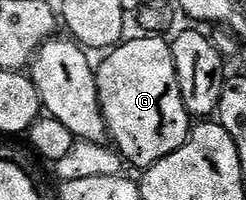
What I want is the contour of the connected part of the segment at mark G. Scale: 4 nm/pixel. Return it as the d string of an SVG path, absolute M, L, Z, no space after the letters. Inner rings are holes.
M143 34L137 40L125 39L107 53L108 56L96 68L96 85L98 96L108 123L108 133L114 143L116 152L125 161L139 170L147 170L162 158L166 158L174 150L178 150L189 138L190 117L182 102L182 94L178 86L178 74L174 66L171 43L160 34Z

